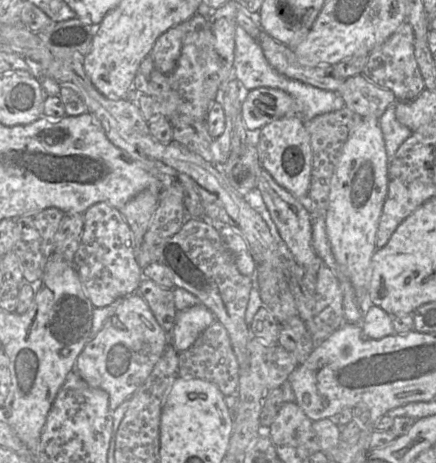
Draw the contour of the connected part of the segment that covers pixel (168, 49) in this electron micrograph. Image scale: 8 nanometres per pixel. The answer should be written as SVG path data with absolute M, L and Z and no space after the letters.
M176 25L156 40L150 52L156 69L163 74L171 74L177 66L181 49L182 28Z

